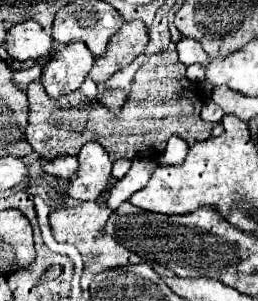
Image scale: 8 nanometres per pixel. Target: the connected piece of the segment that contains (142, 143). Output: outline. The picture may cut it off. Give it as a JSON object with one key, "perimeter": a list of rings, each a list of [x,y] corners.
{"perimeter":[[[161,51],[151,55],[135,73],[133,89],[137,95],[129,93],[125,105],[119,113],[111,113],[99,101],[87,99],[83,93],[75,91],[65,97],[49,99],[39,81],[27,87],[29,97],[29,125],[27,141],[41,159],[53,159],[57,155],[77,155],[77,151],[87,141],[95,141],[105,147],[111,161],[125,159],[157,159],[169,141],[177,135],[187,145],[207,141],[211,137],[213,123],[199,117],[203,107],[203,97],[199,97],[199,85],[187,79],[185,65],[177,59],[175,51]]]}

